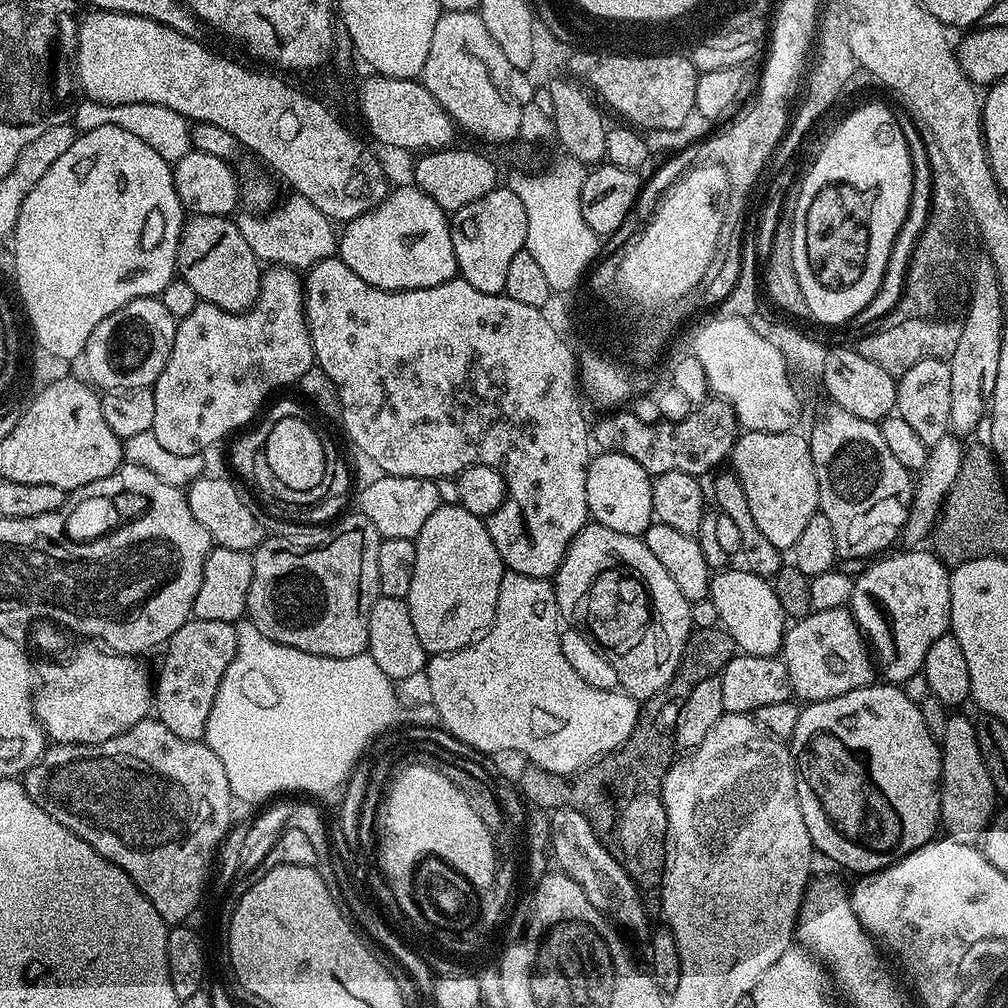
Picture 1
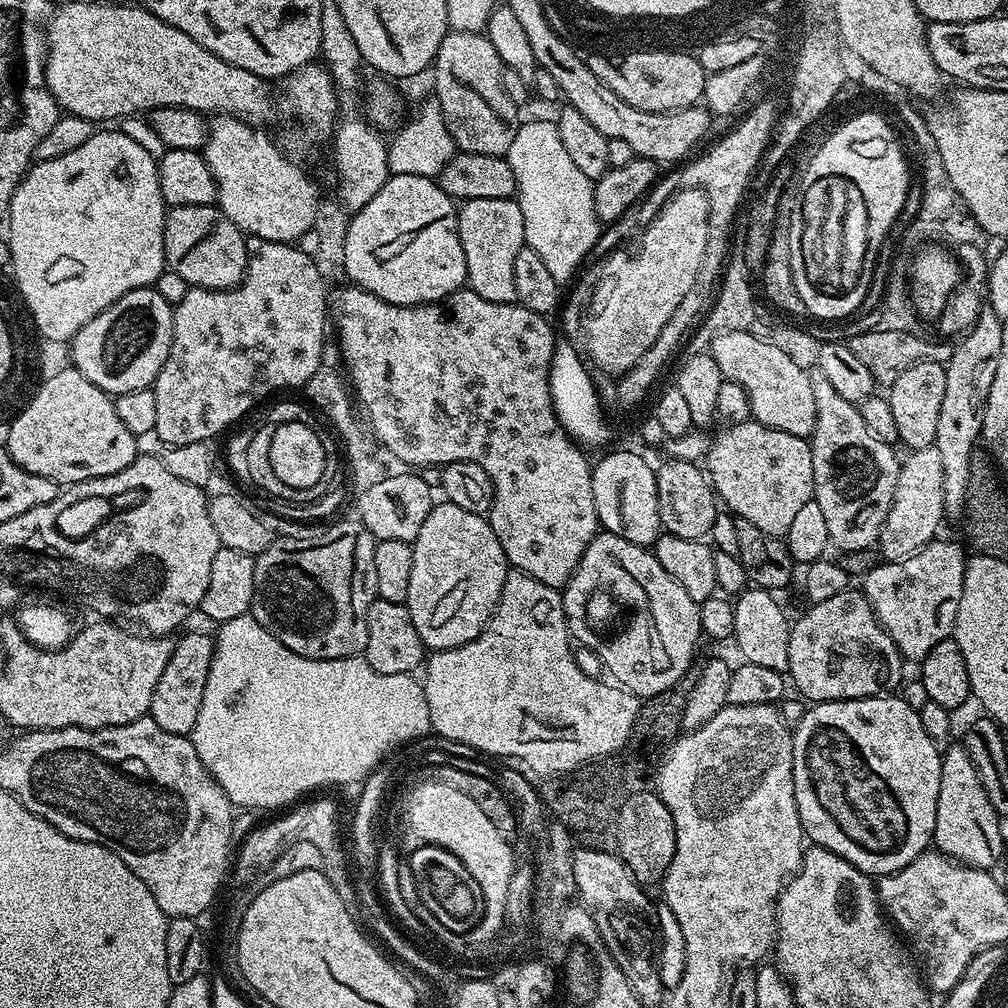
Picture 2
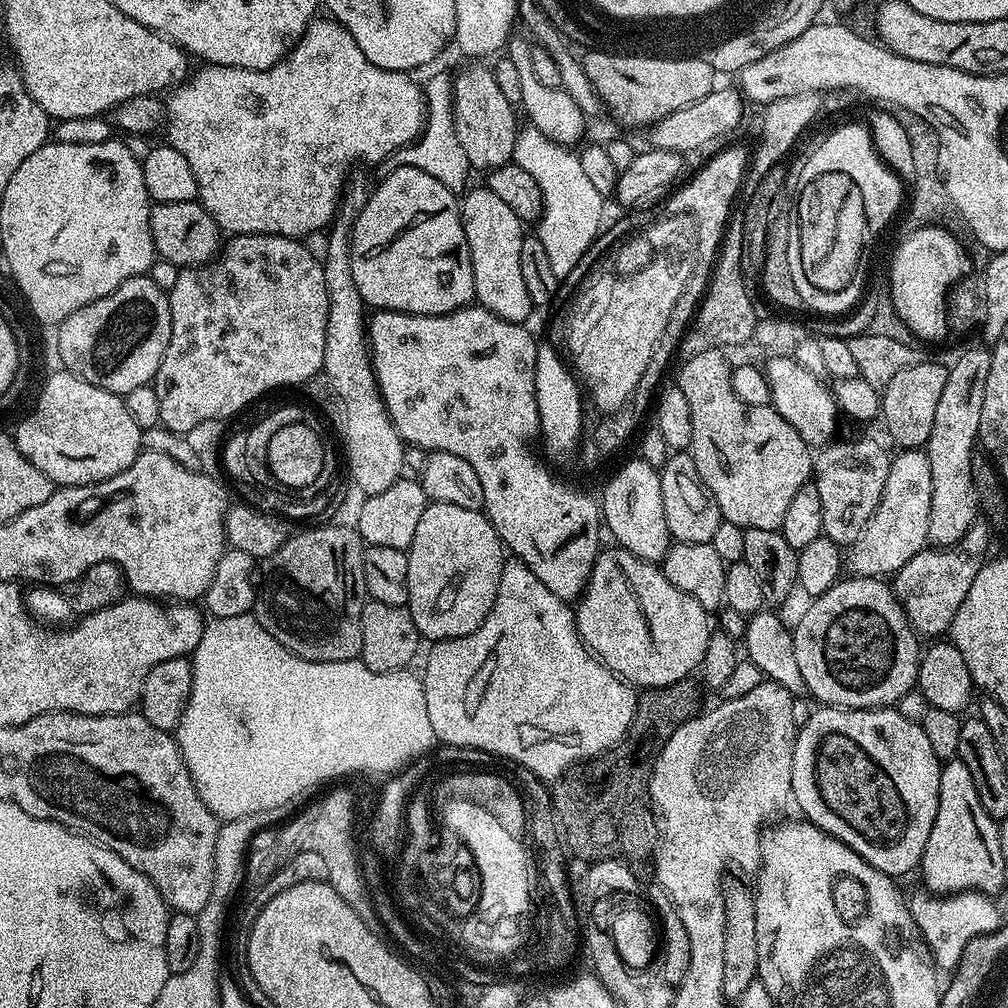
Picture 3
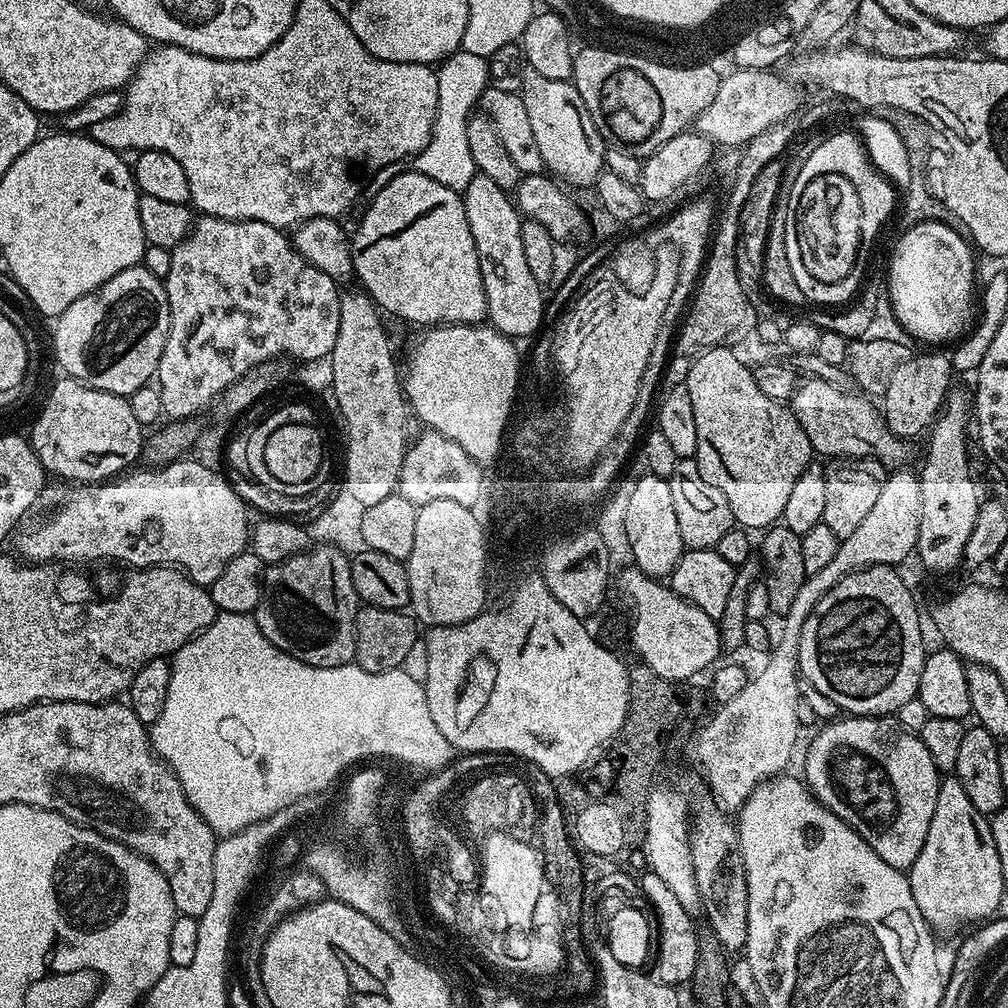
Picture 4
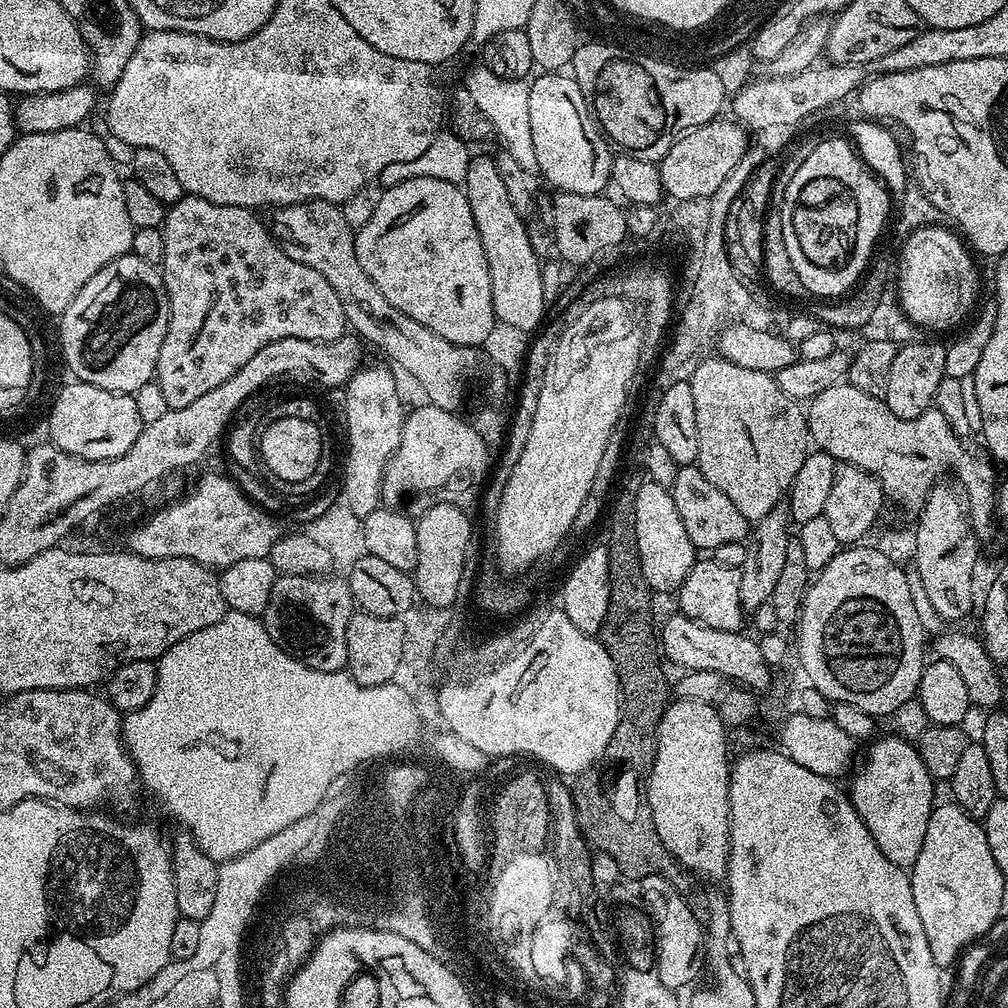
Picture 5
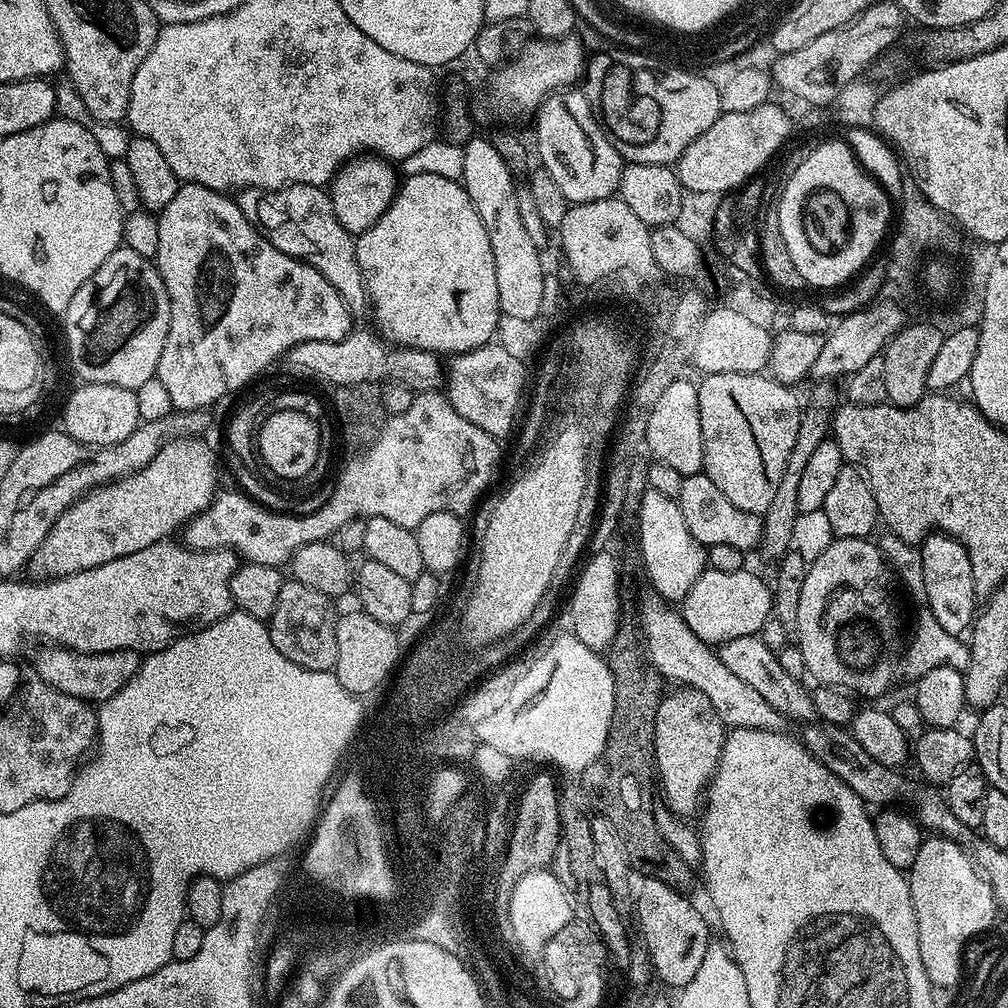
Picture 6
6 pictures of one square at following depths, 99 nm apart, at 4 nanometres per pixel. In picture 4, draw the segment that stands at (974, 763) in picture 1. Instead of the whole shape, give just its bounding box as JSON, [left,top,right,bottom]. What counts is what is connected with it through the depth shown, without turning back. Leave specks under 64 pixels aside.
[906,779,1006,933]

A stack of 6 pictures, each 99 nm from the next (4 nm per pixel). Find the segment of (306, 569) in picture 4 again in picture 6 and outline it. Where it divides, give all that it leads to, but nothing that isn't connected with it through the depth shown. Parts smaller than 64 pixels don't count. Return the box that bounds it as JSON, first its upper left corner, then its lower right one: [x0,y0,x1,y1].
[267,578,338,672]

